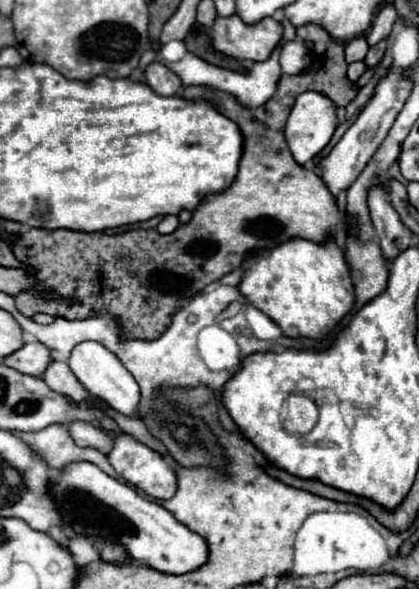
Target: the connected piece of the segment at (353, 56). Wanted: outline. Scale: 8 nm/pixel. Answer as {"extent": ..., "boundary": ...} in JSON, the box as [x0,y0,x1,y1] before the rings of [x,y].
{"extent":[344,40,369,64],"boundary":[[[354,40],[352,44],[346,46],[344,54],[346,54],[346,62],[352,64],[352,62],[358,62],[358,60],[364,60],[364,56],[367,55],[369,45],[366,44],[366,40]]]}

